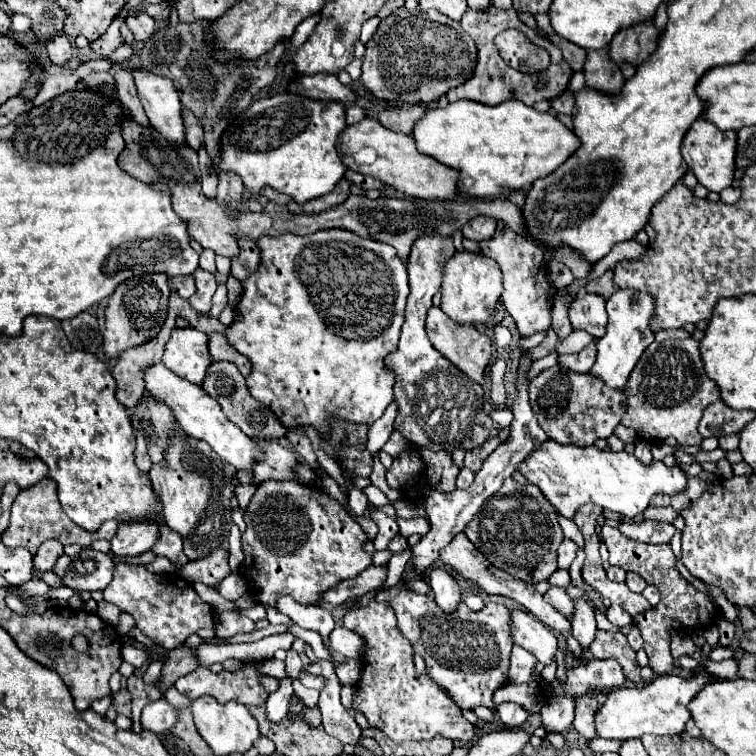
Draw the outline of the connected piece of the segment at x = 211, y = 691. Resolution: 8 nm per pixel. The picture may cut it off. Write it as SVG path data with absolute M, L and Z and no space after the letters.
M247 663L241 671L237 673L229 673L229 671L219 671L219 673L213 673L211 669L201 669L197 667L193 673L187 673L183 675L177 683L175 683L177 691L189 699L197 699L201 695L213 695L217 697L217 701L221 703L227 703L227 701L237 701L237 703L243 703L243 705L265 705L267 701L267 695L265 695L265 689L259 687L259 671L255 669L253 663Z

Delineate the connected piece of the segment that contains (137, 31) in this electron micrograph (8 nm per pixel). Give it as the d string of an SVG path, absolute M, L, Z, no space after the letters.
M145 11L135 17L127 17L125 23L131 29L131 33L135 35L135 41L147 41L151 37L151 33L155 33L155 21Z

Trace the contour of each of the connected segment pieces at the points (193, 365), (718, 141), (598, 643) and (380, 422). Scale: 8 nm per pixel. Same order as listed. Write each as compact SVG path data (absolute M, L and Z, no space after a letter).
M193 327L173 329L163 355L163 365L167 369L191 383L203 383L209 363L209 339L203 331Z
M701 117L687 131L681 153L689 169L695 173L697 181L703 187L707 187L709 191L717 191L717 193L723 191L725 187L731 187L735 179L735 153L737 153L737 133L735 131L721 131L711 121Z
M597 629L589 651L597 659L615 659L615 661L619 661L623 671L625 671L625 677L629 681L633 681L633 683L641 681L641 675L639 675L641 667L635 659L635 651L629 647L625 635Z
M393 401L393 403L385 409L383 417L379 417L379 419L371 425L371 429L369 429L367 449L369 449L371 453L373 453L373 451L379 451L379 449L387 443L389 435L393 433L393 421L395 421L395 417L397 417L397 403Z

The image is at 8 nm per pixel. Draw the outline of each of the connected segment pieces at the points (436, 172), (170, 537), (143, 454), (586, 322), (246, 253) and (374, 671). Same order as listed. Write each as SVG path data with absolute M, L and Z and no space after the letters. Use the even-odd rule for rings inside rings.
M365 117L363 121L345 127L345 131L339 137L337 151L349 169L359 171L363 175L371 175L409 197L419 197L419 199L427 199L427 201L451 201L451 199L459 197L459 189L457 189L457 183L459 183L457 173L459 171L457 169L451 169L451 167L435 161L433 157L419 153L415 147L415 139L411 135L389 131L377 119ZM363 147L371 147L377 151L377 161L373 165L357 165L349 157L351 153L355 153Z
M161 519L159 523L161 523L161 539L159 539L159 543L153 547L153 551L155 551L157 555L167 557L167 559L175 565L175 569L179 571L181 567L185 567L185 565L189 563L189 559L187 559L185 553L183 553L183 541L181 541L181 537L179 537L173 529L169 529L169 527L165 525L163 519Z
M137 433L137 449L135 449L135 465L141 473L149 473L149 467L153 467L149 455L147 455L147 445L141 437L141 433Z
M581 295L573 305L569 307L569 319L573 329L583 329L591 333L595 339L605 335L607 325L607 311L605 311L605 299L601 295Z
M245 237L239 239L241 253L237 259L231 261L231 275L239 281L245 281L251 273L259 269L259 247L253 241L247 241Z
M375 599L369 603L369 607L357 607L345 613L343 625L357 635L361 635L367 643L367 653L363 659L363 669L361 669L361 681L357 683L357 695L355 695L355 705L359 711L365 713L367 721L371 727L381 729L387 733L393 741L409 741L409 739L431 739L433 735L445 735L453 741L469 741L475 735L475 727L461 715L459 707L451 701L449 695L445 695L427 675L417 675L413 667L413 649L409 641L399 633L395 613L389 605L377 603Z

